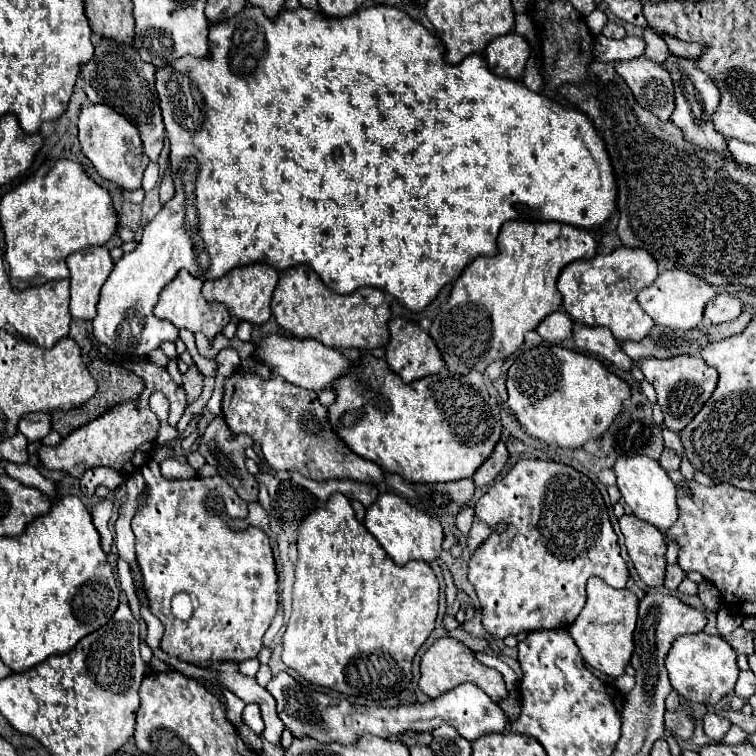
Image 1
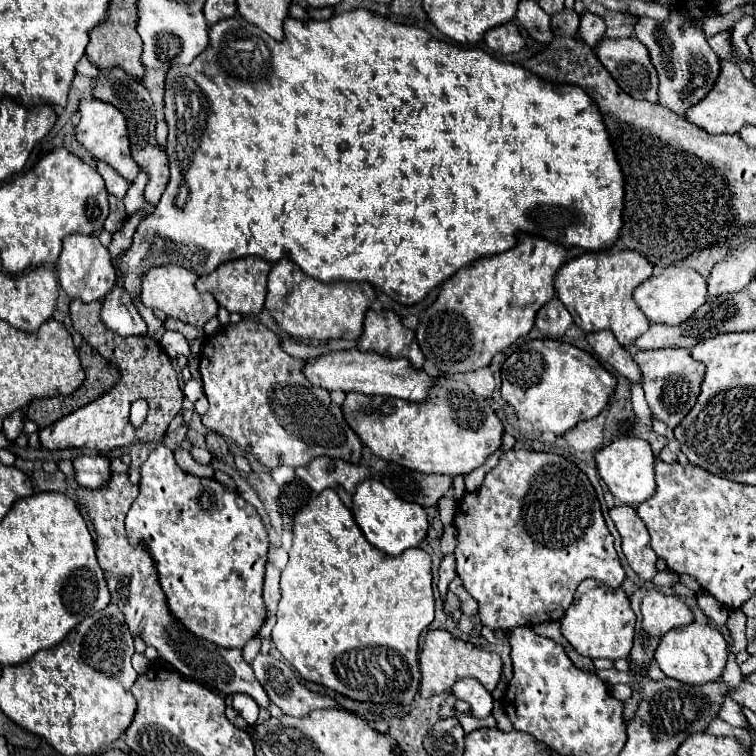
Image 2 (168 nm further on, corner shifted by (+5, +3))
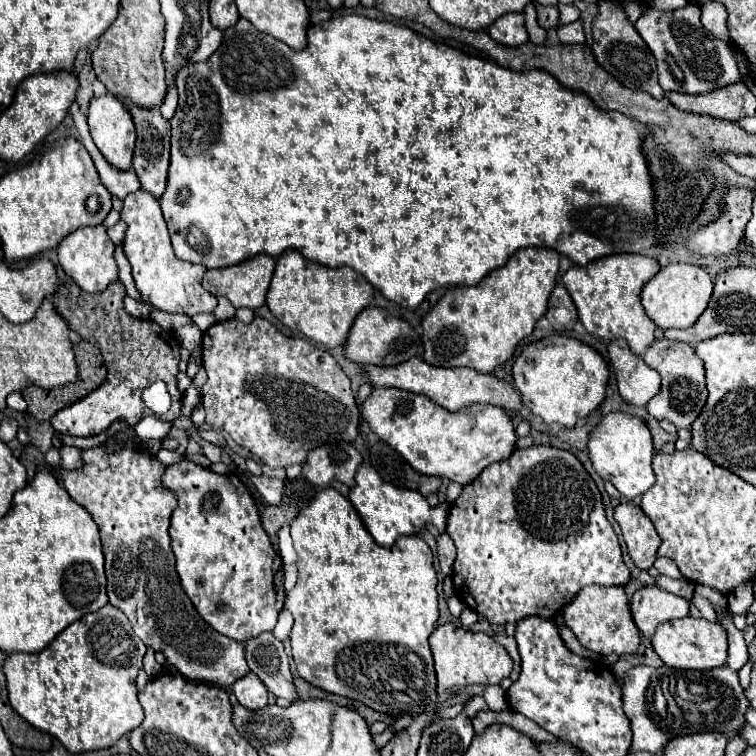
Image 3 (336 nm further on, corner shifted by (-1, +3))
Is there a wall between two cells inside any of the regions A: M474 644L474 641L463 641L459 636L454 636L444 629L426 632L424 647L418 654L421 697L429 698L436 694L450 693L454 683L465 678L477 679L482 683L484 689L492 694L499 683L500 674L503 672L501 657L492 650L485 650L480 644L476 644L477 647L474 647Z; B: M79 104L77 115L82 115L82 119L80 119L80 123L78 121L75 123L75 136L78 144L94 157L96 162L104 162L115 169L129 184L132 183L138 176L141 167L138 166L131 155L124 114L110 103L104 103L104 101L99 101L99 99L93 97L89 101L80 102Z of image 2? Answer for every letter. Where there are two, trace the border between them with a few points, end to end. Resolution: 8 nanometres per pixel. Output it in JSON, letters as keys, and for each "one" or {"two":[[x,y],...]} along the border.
{"A":"one","B":"one"}

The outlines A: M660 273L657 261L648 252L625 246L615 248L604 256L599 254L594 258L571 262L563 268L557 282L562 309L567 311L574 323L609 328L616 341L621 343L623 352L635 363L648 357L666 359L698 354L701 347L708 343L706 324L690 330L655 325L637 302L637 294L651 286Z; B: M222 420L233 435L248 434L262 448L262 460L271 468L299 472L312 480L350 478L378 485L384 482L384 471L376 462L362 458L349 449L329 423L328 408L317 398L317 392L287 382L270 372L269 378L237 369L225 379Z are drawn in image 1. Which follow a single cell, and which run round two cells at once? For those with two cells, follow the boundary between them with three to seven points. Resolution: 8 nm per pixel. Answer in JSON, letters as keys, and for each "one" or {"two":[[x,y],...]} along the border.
{"A":{"two":[[655,326],[640,340],[627,340],[621,343]]},"B":"one"}

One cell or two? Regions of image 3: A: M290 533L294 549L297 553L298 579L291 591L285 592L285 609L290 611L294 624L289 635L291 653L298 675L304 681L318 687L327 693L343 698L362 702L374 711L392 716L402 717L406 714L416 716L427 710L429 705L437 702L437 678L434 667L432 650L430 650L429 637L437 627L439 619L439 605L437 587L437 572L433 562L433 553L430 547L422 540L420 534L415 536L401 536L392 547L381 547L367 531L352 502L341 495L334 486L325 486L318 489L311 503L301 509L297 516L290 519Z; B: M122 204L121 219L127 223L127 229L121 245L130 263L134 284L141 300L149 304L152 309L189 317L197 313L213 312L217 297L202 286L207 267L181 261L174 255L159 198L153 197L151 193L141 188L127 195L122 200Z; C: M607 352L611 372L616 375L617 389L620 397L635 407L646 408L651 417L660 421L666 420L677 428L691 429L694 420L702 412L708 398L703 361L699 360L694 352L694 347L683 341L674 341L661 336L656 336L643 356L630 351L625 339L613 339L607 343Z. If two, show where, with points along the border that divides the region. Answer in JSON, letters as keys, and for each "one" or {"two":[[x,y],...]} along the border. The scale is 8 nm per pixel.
{"A":"one","B":"one","C":{"two":[[643,356],[642,359],[660,376],[658,392],[645,407]]}}

